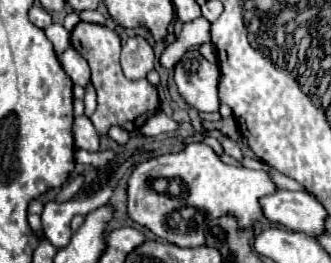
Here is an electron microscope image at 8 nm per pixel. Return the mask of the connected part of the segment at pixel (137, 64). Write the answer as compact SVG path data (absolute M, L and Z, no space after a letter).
M143 37L127 39L121 53L121 67L127 79L131 81L145 79L147 73L155 69L155 55L149 41Z

